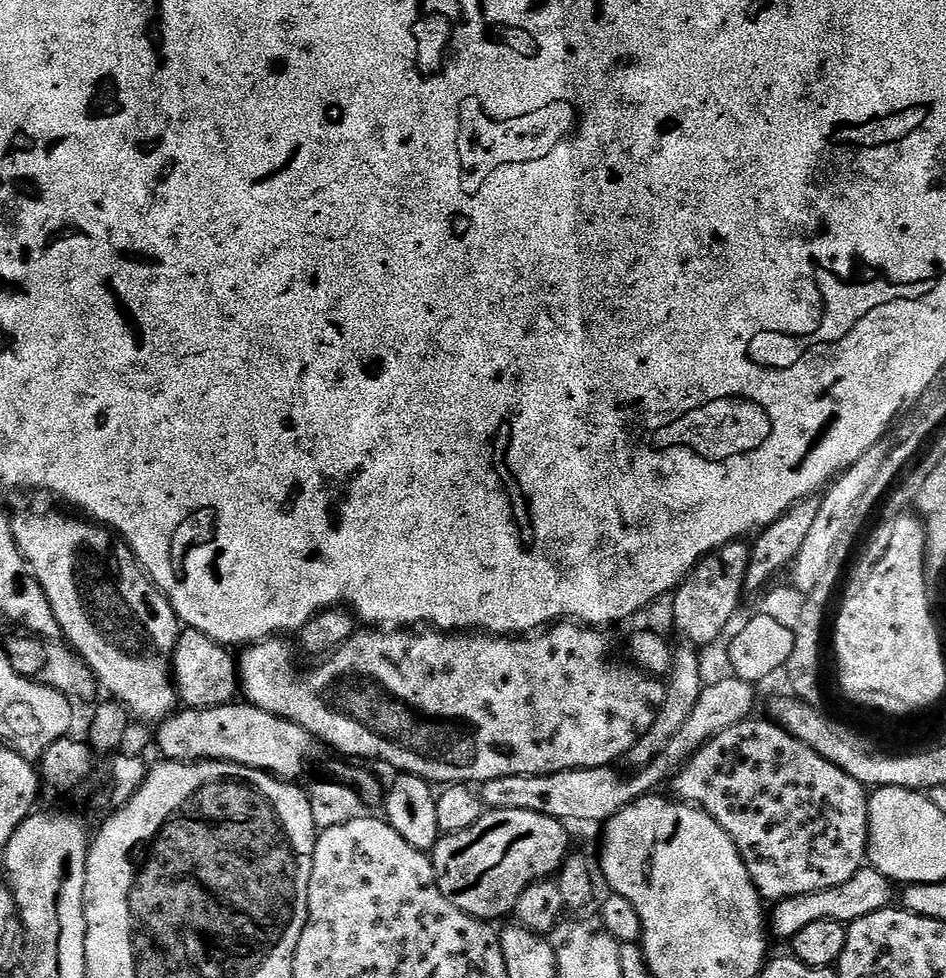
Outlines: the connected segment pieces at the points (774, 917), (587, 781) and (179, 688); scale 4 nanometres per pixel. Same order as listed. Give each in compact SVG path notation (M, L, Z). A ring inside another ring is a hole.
M863 866L841 885L775 901L773 908L776 909L773 912L771 909L770 912L771 935L773 937L776 935L778 939L788 942L794 934L798 934L798 930L810 926L810 922L836 920L839 924L850 925L858 918L866 918L866 914L874 914L878 910L889 907L894 900L892 888L894 889L893 881L887 880L877 868Z
M728 674L725 680L705 683L690 718L682 722L682 728L646 766L635 769L633 776L623 776L619 767L572 768L569 772L559 772L549 776L511 776L484 781L479 789L485 809L491 810L534 810L538 814L552 816L561 822L581 820L584 824L603 825L614 814L626 810L636 800L653 795L659 784L666 785L679 770L684 768L697 751L708 740L722 734L728 727L742 723L753 715L756 708L757 685L751 680L739 680L735 674Z
M185 627L172 655L172 679L177 697L184 708L213 708L219 704L231 704L237 699L240 688L238 660L231 656L225 645L202 634L202 630Z

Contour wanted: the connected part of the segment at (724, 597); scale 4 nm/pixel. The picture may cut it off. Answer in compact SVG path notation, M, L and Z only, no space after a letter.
M743 539L714 549L692 567L692 573L676 589L672 600L672 620L676 628L692 646L712 644L728 628L728 623L740 608L740 599L746 595L746 570L752 557L751 547Z

